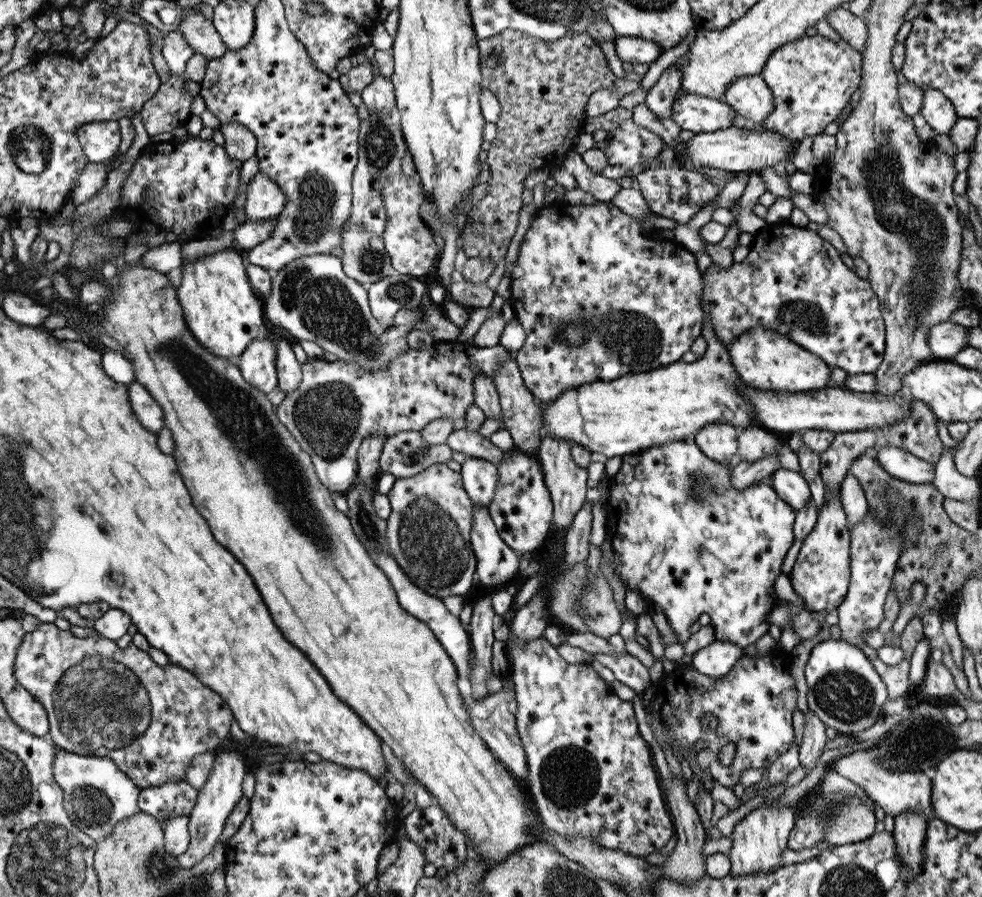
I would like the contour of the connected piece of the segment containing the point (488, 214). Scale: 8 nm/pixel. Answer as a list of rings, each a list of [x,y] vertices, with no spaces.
[[[506,29],[490,38],[478,39],[477,45],[480,51],[481,88],[492,91],[501,104],[496,138],[483,157],[494,179],[492,184],[496,184],[496,192],[490,192],[492,204],[486,198],[482,198],[473,206],[474,212],[470,220],[476,218],[476,214],[480,214],[480,218],[476,218],[476,224],[462,224],[458,248],[462,248],[462,252],[465,252],[468,258],[488,259],[494,266],[498,266],[500,258],[506,256],[511,238],[518,227],[520,209],[524,206],[522,192],[525,190],[526,176],[543,167],[552,170],[562,167],[562,161],[574,150],[578,136],[584,132],[582,128],[588,117],[585,106],[590,95],[598,90],[609,90],[617,77],[609,68],[608,58],[600,48],[599,42],[592,39],[588,33],[566,33],[562,38],[551,41],[527,35],[522,31]]]

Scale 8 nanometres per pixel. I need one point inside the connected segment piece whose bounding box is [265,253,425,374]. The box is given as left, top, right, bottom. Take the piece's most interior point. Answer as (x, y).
(313, 298)

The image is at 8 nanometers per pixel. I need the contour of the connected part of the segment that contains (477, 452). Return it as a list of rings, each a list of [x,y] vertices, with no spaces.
[[[464,429],[453,431],[447,436],[446,444],[453,452],[462,452],[467,458],[488,460],[496,466],[506,454],[478,431],[471,432]]]

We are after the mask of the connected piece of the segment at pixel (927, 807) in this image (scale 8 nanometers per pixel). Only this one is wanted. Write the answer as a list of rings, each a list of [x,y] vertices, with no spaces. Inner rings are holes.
[[[874,749],[856,750],[854,753],[840,755],[831,762],[831,768],[840,776],[849,778],[859,785],[870,796],[874,803],[885,811],[886,816],[893,818],[904,811],[920,811],[928,817],[928,822],[934,818],[932,808],[932,781],[927,773],[922,771],[890,771],[884,769],[876,760],[878,751]]]

